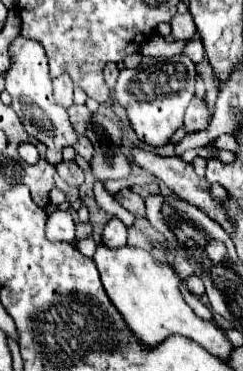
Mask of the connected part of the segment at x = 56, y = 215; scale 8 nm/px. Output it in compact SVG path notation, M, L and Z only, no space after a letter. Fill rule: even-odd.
M53 211L47 219L47 239L75 241L75 221L69 211Z

